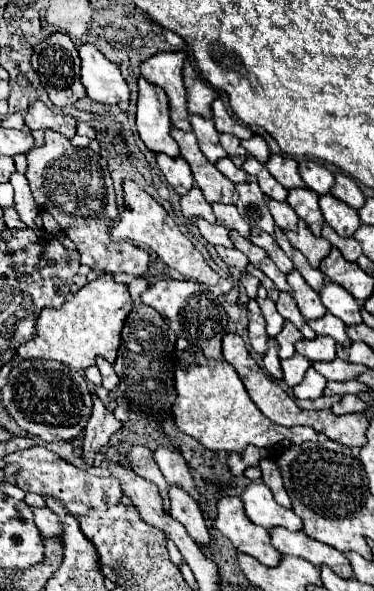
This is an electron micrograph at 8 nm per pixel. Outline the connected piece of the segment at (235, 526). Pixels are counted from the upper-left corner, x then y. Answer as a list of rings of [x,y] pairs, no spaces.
[[[222,497],[216,507],[216,529],[226,539],[230,539],[240,553],[256,557],[266,567],[278,565],[278,559],[282,555],[274,551],[274,547],[270,547],[268,531],[246,519],[246,513],[242,511],[242,501],[238,497]]]

